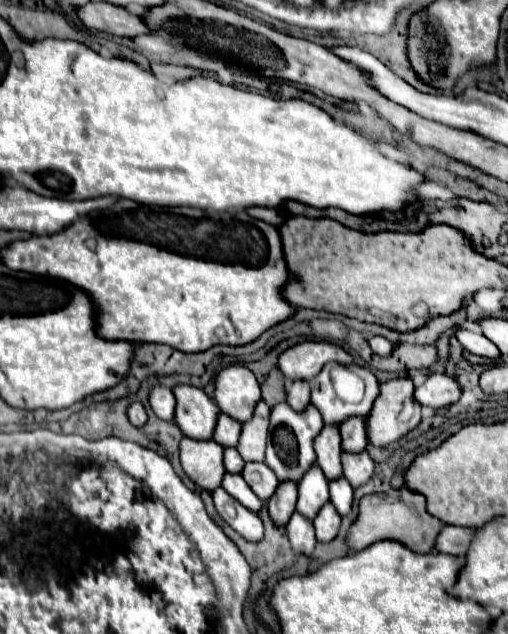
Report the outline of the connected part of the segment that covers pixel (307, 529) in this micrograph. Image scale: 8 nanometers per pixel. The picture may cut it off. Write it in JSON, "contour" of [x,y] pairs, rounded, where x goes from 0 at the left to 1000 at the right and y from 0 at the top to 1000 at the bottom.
{"contour":[[[581,804],[581,808],[573,811],[573,817],[569,817],[569,823],[565,823],[561,833],[565,833],[561,839],[565,839],[565,845],[569,845],[573,864],[577,864],[585,874],[612,877],[612,871],[620,868],[620,858],[624,858],[616,823]]]}

